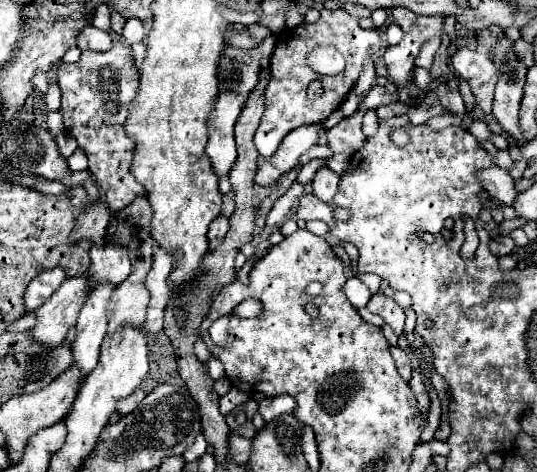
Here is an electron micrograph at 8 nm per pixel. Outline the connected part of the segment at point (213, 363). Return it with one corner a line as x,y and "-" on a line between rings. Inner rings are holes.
209,359
207,361
207,369
209,369
209,375
213,381
219,381
219,379
225,379
225,371
223,371
223,363
217,361
217,359

